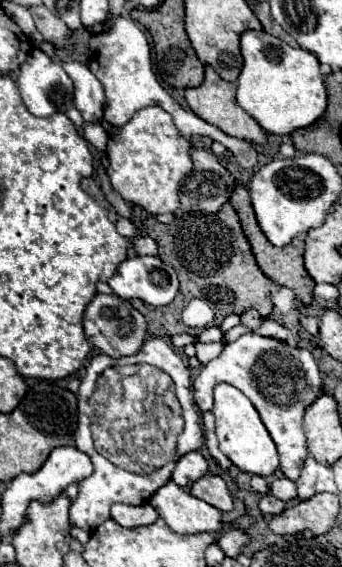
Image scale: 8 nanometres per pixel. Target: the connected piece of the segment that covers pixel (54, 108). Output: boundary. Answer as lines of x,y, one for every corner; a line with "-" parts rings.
34,49
30,57
20,65
20,75
16,79
22,101
26,109
36,117
50,117
54,113
66,113
74,107
74,85
72,79
66,75
60,63
54,63
44,51

